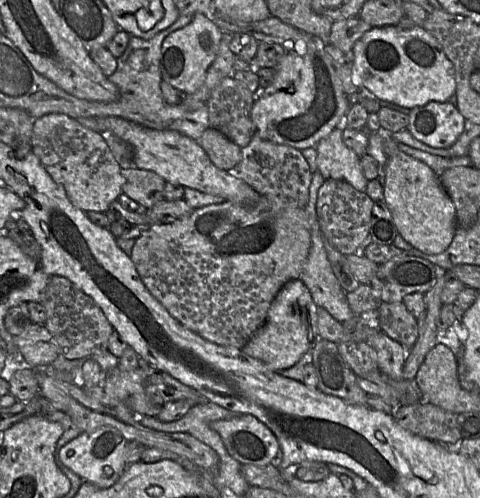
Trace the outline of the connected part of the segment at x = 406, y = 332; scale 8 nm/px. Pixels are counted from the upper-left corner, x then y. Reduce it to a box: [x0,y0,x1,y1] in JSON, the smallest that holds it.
[378,302,418,351]

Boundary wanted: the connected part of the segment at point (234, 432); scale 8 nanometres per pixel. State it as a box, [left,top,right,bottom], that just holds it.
[211,415,280,466]

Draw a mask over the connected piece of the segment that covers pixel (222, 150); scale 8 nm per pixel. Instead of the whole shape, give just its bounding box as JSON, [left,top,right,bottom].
[198,128,241,172]

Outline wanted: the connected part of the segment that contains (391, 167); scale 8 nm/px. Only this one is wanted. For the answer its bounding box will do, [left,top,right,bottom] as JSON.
[381,131,457,253]

